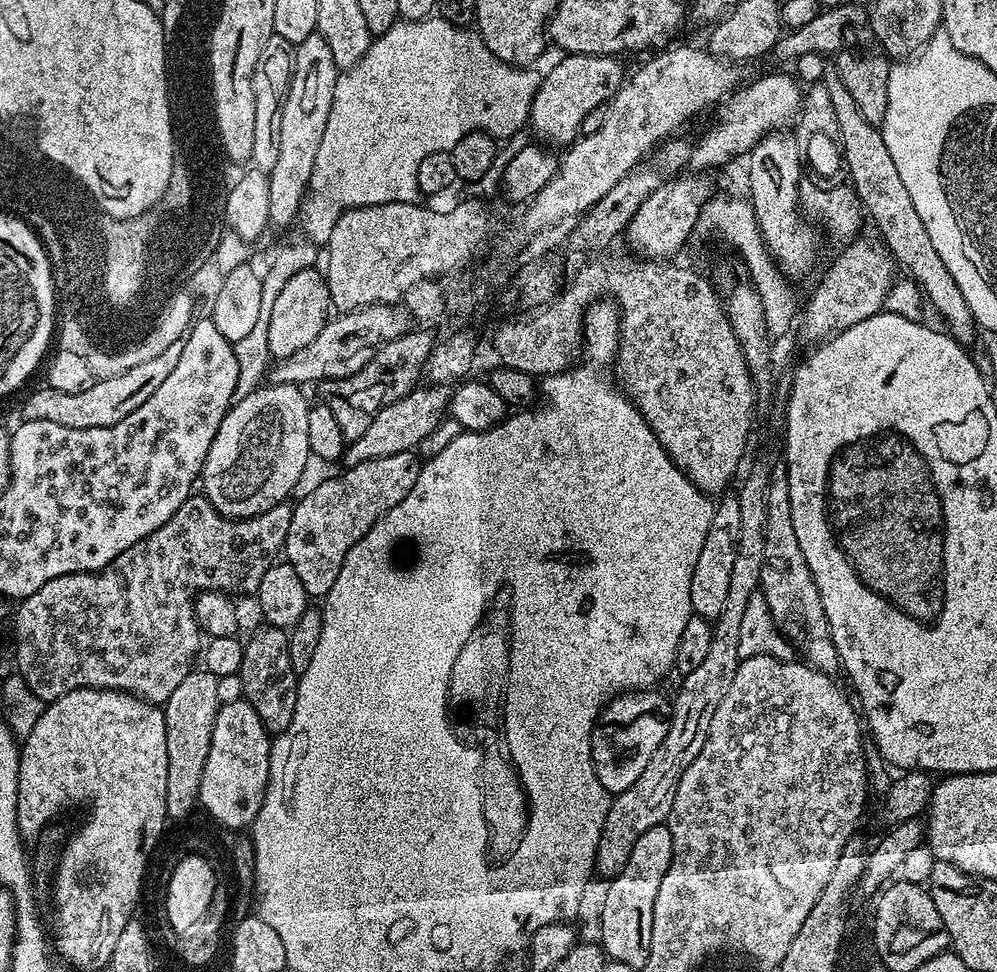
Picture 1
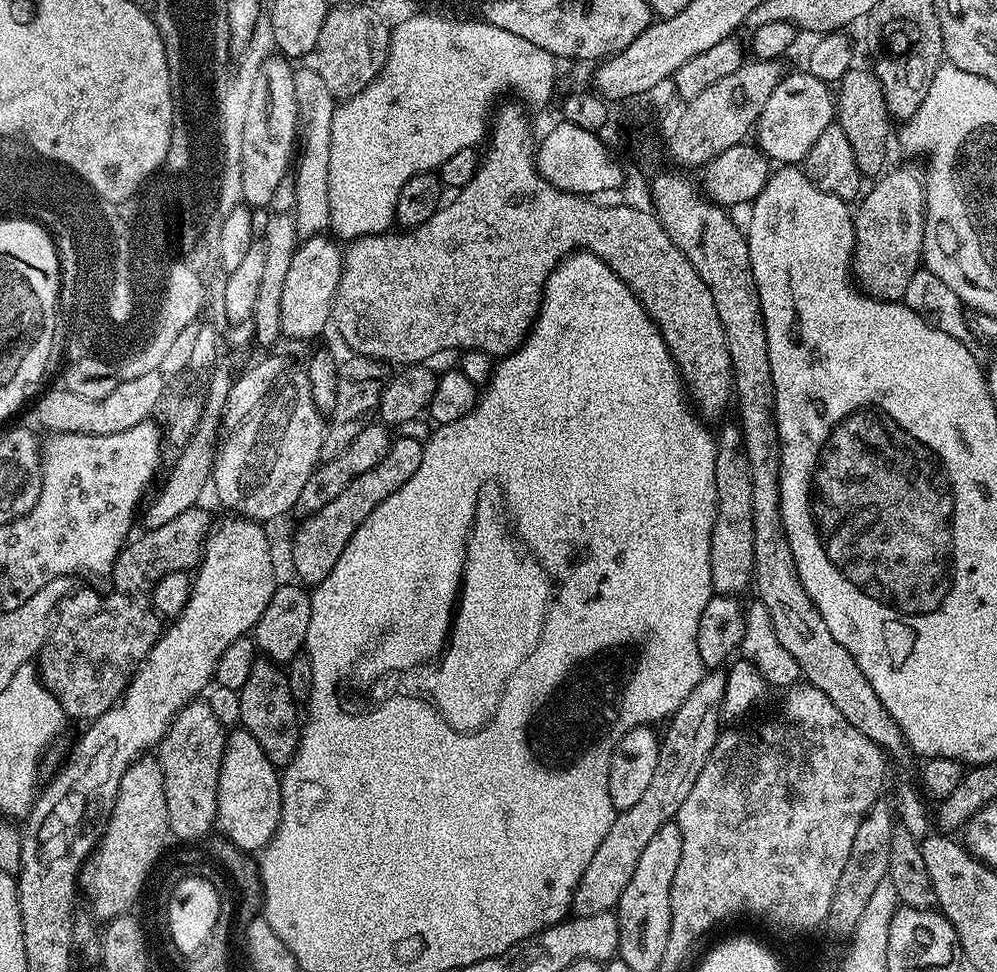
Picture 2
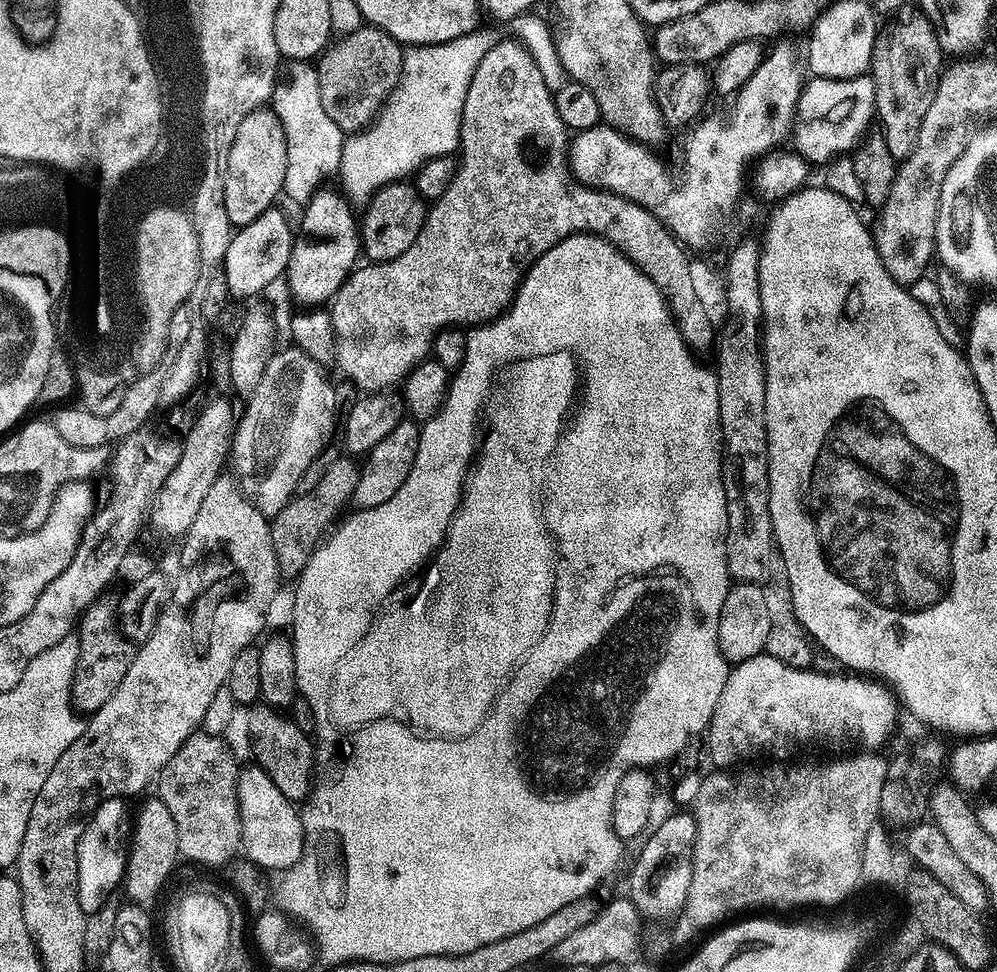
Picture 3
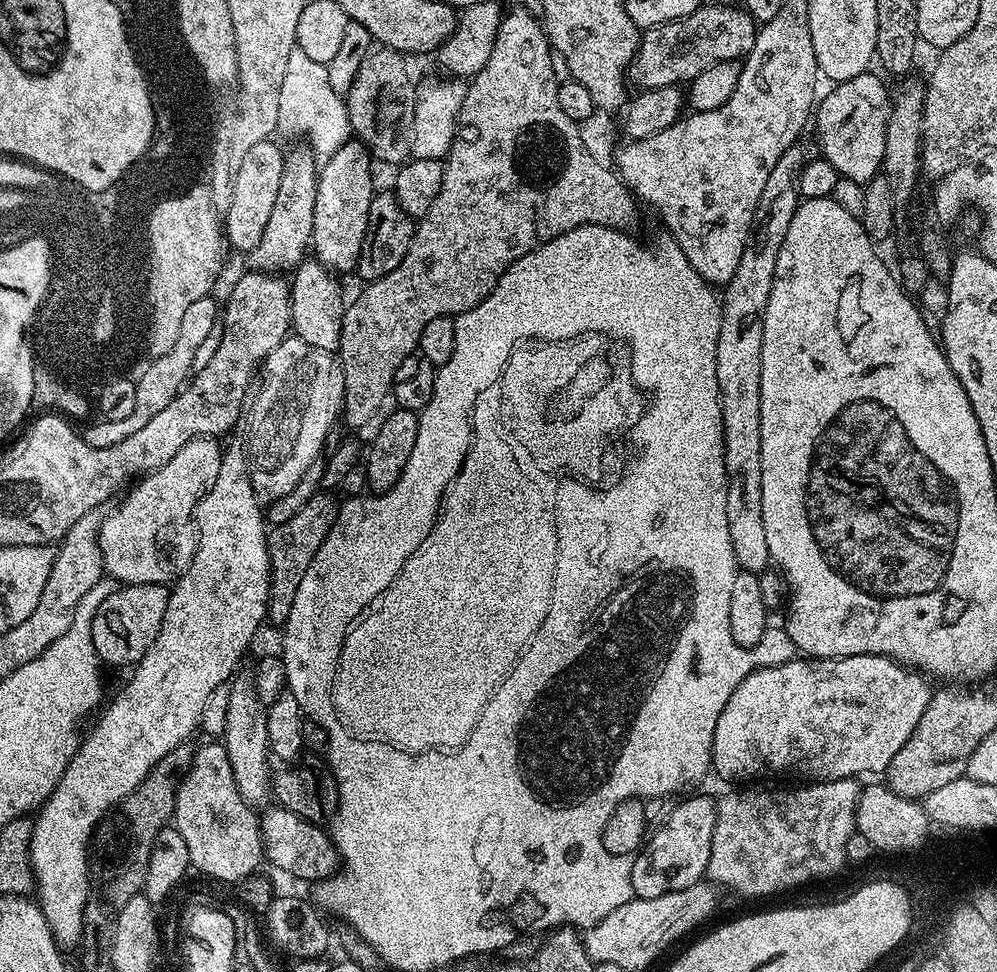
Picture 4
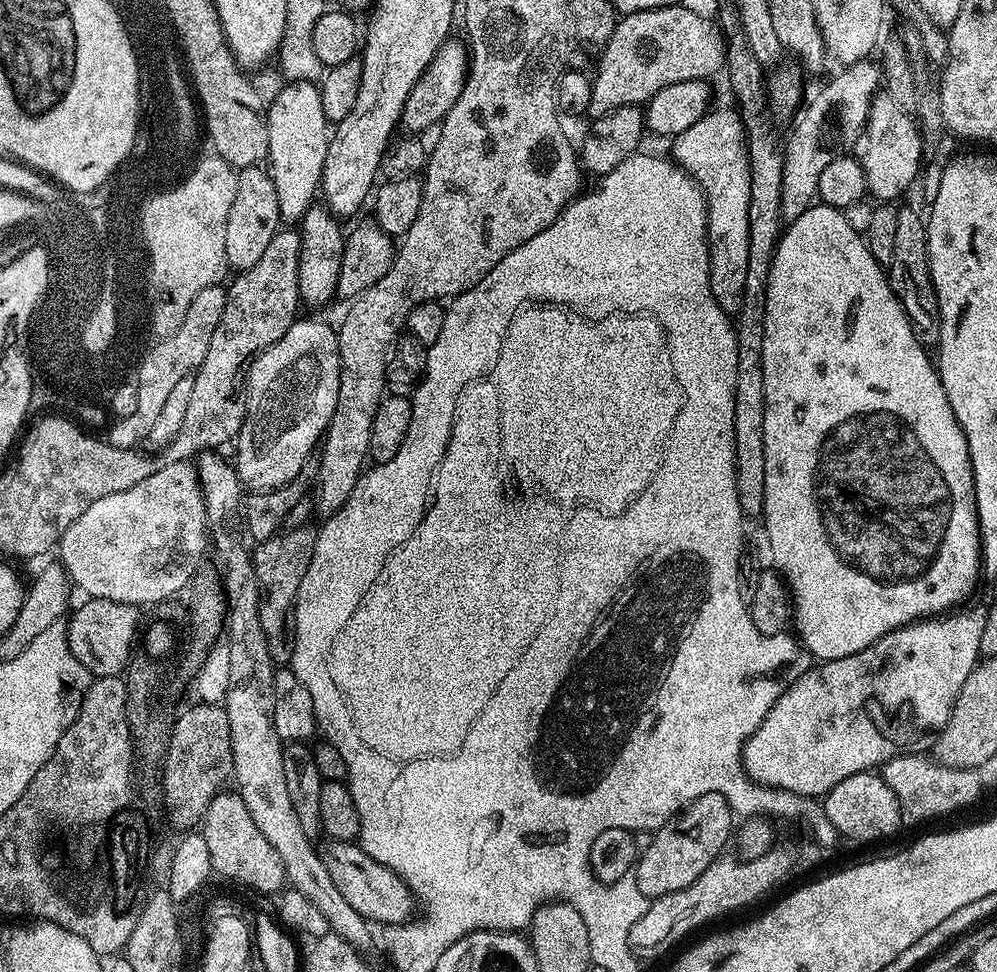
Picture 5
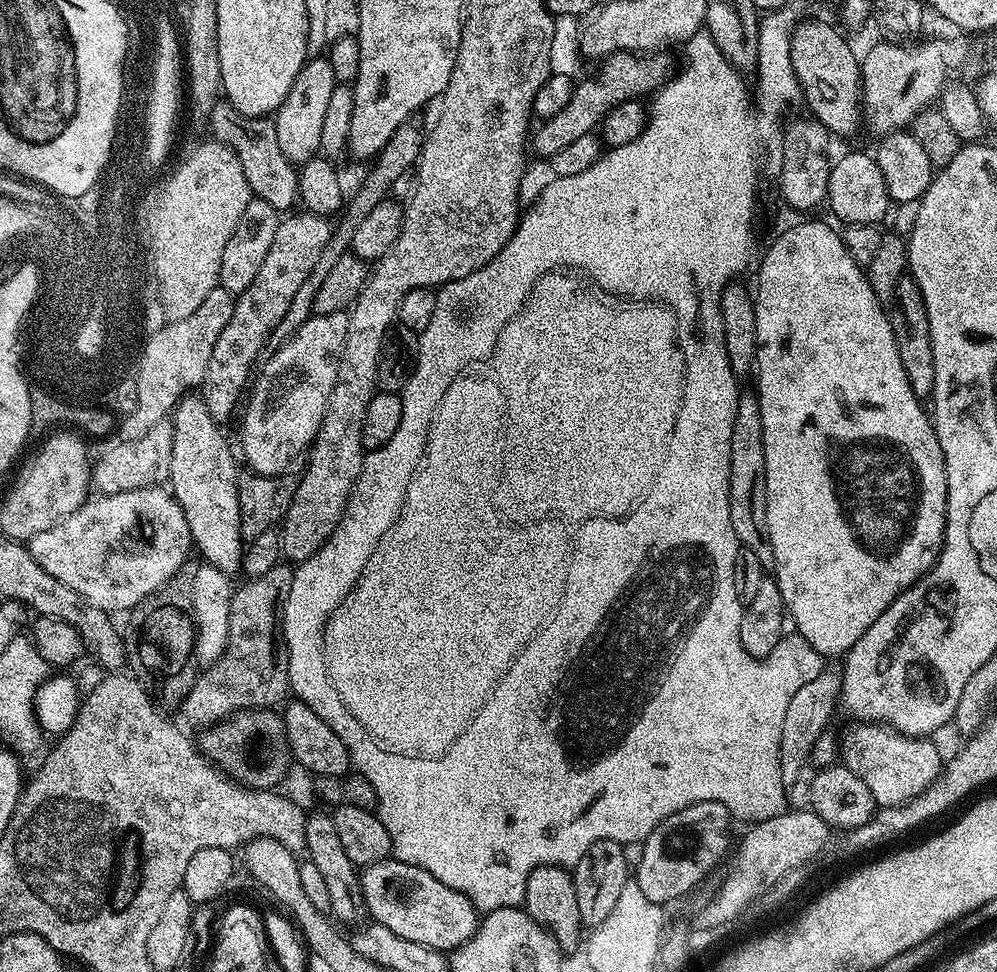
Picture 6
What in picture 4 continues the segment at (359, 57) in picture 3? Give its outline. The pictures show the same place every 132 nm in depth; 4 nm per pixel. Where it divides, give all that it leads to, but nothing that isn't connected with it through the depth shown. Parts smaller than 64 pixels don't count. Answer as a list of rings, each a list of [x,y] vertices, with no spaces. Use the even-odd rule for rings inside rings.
[[[377,47],[358,66],[358,76],[354,78],[354,86],[346,93],[346,103],[349,114],[349,122],[352,131],[358,137],[361,144],[377,161],[391,166],[399,166],[409,159],[404,152],[404,136],[396,136],[396,132],[388,132],[392,124],[372,124],[372,116],[376,116],[376,104],[388,96],[388,104],[392,100],[404,100],[404,92],[408,92],[408,83],[413,80],[404,80],[404,73],[410,70],[410,64],[405,57],[392,48]]]

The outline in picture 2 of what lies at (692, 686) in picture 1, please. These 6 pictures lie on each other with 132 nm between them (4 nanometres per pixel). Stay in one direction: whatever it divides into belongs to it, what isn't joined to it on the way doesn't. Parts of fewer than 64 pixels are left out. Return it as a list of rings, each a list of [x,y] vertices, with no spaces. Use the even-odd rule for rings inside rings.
[[[705,671],[690,698],[686,698],[686,702],[682,702],[675,715],[667,721],[668,733],[663,733],[660,741],[658,766],[654,766],[654,778],[650,778],[650,787],[642,794],[642,798],[638,798],[638,802],[634,802],[634,806],[630,806],[630,810],[617,815],[606,838],[594,852],[594,858],[590,858],[590,866],[586,866],[572,895],[570,908],[575,915],[593,916],[613,911],[650,838],[654,838],[662,826],[675,821],[682,802],[686,802],[686,794],[690,794],[698,774],[702,774],[702,766],[706,766],[706,758],[710,758],[716,741],[720,738],[725,690],[726,675],[723,671]]]

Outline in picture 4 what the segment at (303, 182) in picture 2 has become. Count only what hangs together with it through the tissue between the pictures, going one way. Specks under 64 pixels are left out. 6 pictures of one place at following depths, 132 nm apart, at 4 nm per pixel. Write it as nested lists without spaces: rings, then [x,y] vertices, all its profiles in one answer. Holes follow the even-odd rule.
[[[294,47],[285,69],[280,92],[278,128],[303,140],[317,159],[325,160],[334,155],[351,139],[347,103],[329,84],[328,67],[311,60],[302,50]]]

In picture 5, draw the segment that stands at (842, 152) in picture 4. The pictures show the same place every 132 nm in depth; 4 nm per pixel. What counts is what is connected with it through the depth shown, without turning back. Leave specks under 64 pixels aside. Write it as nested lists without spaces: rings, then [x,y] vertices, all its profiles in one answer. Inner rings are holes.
[[[877,94],[872,97],[872,105],[868,108],[868,117],[864,123],[864,131],[856,139],[854,155],[866,174],[868,192],[877,196],[880,202],[896,202],[899,196],[911,186],[920,172],[920,159],[926,156],[924,145],[921,142],[920,130],[917,121],[894,102],[887,94]]]

